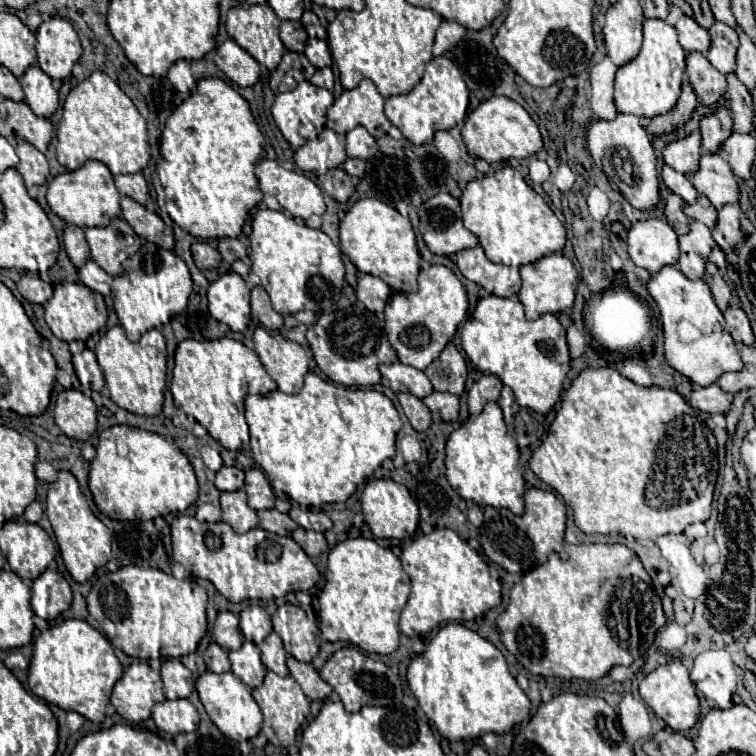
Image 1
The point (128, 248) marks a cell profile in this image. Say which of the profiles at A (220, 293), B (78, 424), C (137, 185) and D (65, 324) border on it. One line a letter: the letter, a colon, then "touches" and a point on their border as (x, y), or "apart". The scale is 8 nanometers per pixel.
A: apart
B: apart
C: apart
D: apart

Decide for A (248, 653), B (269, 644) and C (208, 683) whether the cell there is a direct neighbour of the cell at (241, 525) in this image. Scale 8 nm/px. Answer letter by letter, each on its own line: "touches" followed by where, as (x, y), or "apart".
A: apart
B: apart
C: apart

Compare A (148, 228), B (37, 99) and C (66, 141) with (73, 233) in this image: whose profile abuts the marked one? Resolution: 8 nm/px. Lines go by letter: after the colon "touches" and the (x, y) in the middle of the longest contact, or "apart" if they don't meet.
A: apart
B: apart
C: apart

